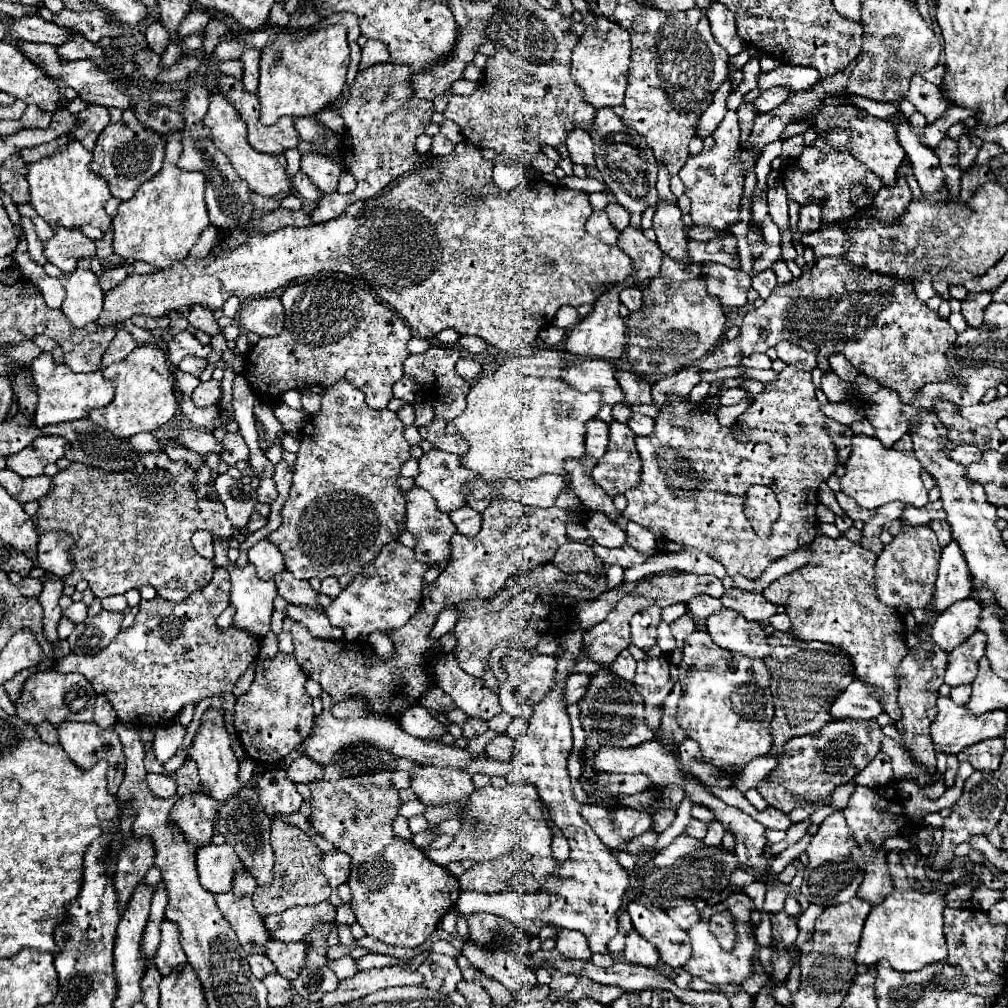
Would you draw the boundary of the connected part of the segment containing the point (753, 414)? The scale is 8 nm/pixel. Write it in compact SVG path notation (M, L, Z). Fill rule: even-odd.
M787 365L775 381L765 385L765 391L755 397L755 403L737 419L743 427L741 435L735 435L733 427L721 427L715 411L689 413L697 403L681 401L669 407L661 407L655 419L655 431L647 437L637 437L637 451L643 463L641 483L625 491L627 507L623 517L647 527L655 539L657 549L663 553L697 549L723 563L727 575L741 573L749 579L759 579L763 571L779 557L789 555L799 545L809 543L817 535L815 509L819 505L819 485L835 471L835 445L831 441L825 421L829 419L815 397L815 385L811 371L803 371L795 365ZM755 485L769 485L775 491L780 504L780 516L772 527L769 539L761 541L745 517L747 489Z

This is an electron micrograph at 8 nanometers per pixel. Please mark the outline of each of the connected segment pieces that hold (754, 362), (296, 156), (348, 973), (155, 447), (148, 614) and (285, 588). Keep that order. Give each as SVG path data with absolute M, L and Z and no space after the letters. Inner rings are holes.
M759 353L759 355L751 355L749 359L743 359L741 365L751 369L771 369L771 359L765 353Z
M287 149L283 155L287 159L287 173L289 175L295 175L299 171L299 159L301 159L299 149Z
M343 956L335 960L329 959L329 967L331 967L331 970L339 980L353 977L357 972L357 963L351 957L345 958L345 956Z
M141 433L141 435L129 437L127 441L129 441L131 449L135 449L135 451L161 451L157 439L151 433Z
M217 569L211 583L201 591L189 595L189 599L181 603L165 601L163 597L155 597L151 601L139 603L139 613L129 629L121 629L117 637L99 653L99 655L73 655L69 653L63 659L55 661L55 671L63 673L81 673L89 679L97 695L105 695L107 701L117 711L117 719L137 728L146 725L169 723L183 709L185 703L198 703L205 697L213 697L219 693L233 691L239 677L245 673L251 661L255 661L259 653L259 639L249 635L247 631L235 631L229 627L225 631L217 629L215 619L223 613L229 599L229 573L225 569Z
M285 569L285 571L281 571L281 575L275 575L275 583L277 583L279 595L285 597L291 605L323 611L323 607L317 603L319 593L307 581L295 579L291 571Z

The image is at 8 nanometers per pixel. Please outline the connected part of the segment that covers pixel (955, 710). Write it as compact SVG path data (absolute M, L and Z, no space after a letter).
M939 697L937 699L937 717L931 723L931 737L933 737L933 745L937 753L945 753L945 755L957 755L961 753L965 747L975 745L979 741L985 739L993 739L993 737L1003 737L1007 731L1007 713L1001 711L987 711L983 715L969 715L965 711L965 707L955 705L949 697Z

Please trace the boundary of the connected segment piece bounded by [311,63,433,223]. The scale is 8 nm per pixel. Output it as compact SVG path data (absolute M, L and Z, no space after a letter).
M395 63L371 65L371 67L357 73L357 79L355 79L355 83L353 83L353 87L349 91L349 99L345 101L345 109L341 107L341 117L343 115L345 115L345 133L343 133L343 139L341 139L339 155L343 159L345 169L355 177L357 189L353 193L347 193L347 195L341 195L341 193L335 191L335 193L325 195L323 199L319 199L319 205L311 215L313 223L331 221L331 219L339 217L347 205L351 205L351 203L355 203L359 199L371 199L371 197L379 195L391 181L405 175L415 165L415 161L419 157L417 151L415 151L415 139L431 123L433 101L419 99L415 95L409 65L395 65Z

